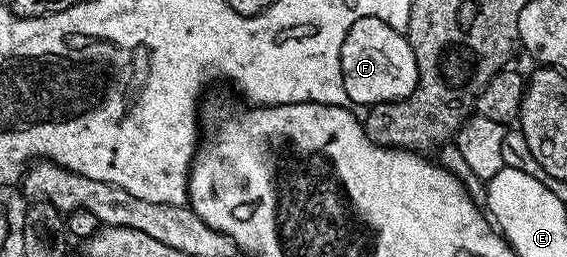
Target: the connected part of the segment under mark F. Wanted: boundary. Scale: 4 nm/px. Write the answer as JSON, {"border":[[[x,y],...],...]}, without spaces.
{"border":[[[364,16],[359,18],[347,30],[347,38],[343,38],[341,51],[341,77],[343,90],[347,90],[350,101],[355,105],[391,104],[395,100],[405,100],[417,89],[417,63],[415,54],[409,45],[409,37],[404,31],[389,25],[388,19],[380,16]]]}

